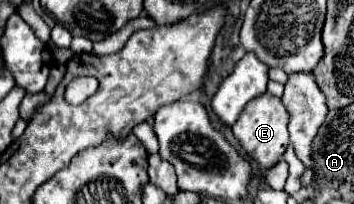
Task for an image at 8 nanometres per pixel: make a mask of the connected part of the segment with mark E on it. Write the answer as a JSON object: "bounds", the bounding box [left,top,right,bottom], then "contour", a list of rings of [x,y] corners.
{"bounds":[232,92,288,170],"contour":[[[270,92],[260,94],[260,98],[254,98],[252,102],[248,102],[248,106],[244,106],[240,118],[236,120],[236,124],[232,126],[234,136],[240,140],[242,148],[248,152],[248,156],[252,160],[256,160],[260,164],[262,170],[272,168],[282,154],[288,148],[288,112],[284,110],[282,98],[272,96]]]}

